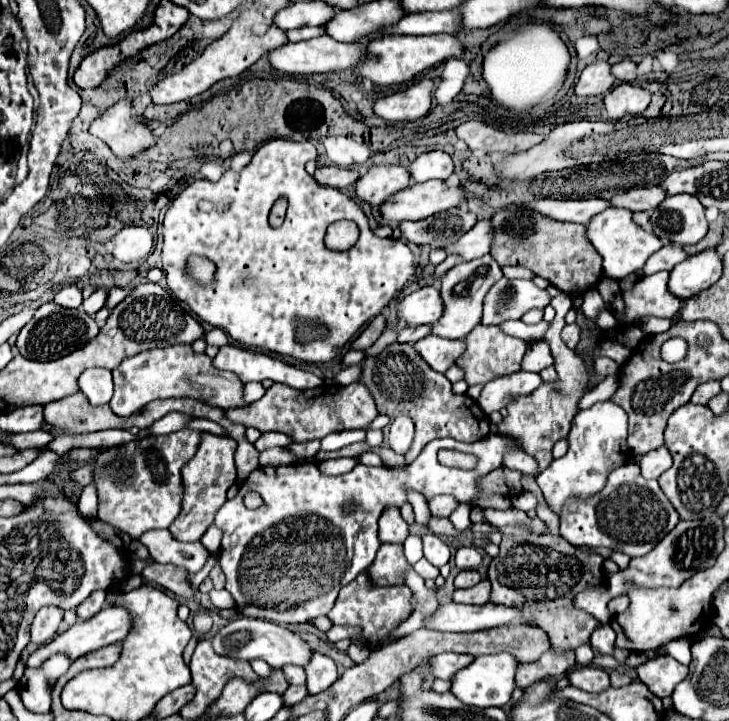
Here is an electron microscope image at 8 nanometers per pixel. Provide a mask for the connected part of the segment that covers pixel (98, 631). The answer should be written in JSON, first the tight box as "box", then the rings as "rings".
{"box":[27,606,131,668],"rings":[[[107,606],[103,608],[99,614],[95,614],[91,620],[79,620],[75,626],[71,626],[69,630],[65,630],[61,636],[57,636],[53,642],[37,648],[29,660],[27,660],[27,666],[31,668],[39,668],[51,654],[57,654],[57,652],[63,652],[67,654],[71,660],[77,660],[79,656],[87,654],[87,652],[93,652],[93,650],[99,650],[103,646],[109,646],[109,644],[115,644],[115,642],[121,642],[123,636],[127,636],[131,628],[131,616],[127,614],[125,608],[119,608],[119,606]]]}

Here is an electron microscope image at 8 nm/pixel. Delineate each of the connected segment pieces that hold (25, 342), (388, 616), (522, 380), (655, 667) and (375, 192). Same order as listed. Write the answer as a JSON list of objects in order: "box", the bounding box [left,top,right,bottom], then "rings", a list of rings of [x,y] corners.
[{"box":[17,302,99,360],"rings":[[[55,302],[43,304],[41,308],[35,310],[33,318],[21,328],[17,336],[17,350],[21,356],[29,360],[57,360],[65,354],[71,354],[77,348],[83,348],[91,338],[95,338],[99,332],[99,326],[91,316],[87,316],[81,308],[59,308]]]},{"box":[327,572,411,648],"rings":[[[361,572],[351,584],[347,584],[347,588],[343,588],[343,592],[339,592],[339,600],[327,616],[331,618],[333,624],[361,626],[363,634],[355,642],[359,642],[367,648],[373,648],[377,644],[377,640],[381,640],[391,630],[395,630],[409,616],[409,610],[411,610],[411,590],[407,586],[375,588],[375,586],[371,586],[367,574]]]},{"box":[477,370,543,416],"rings":[[[519,370],[517,374],[511,374],[505,378],[495,378],[483,386],[481,396],[477,398],[477,404],[489,416],[491,412],[505,408],[509,400],[531,394],[535,388],[541,386],[541,382],[543,380],[539,374],[525,372],[525,370]]]},{"box":[637,656,689,698],"rings":[[[671,656],[651,658],[637,668],[639,680],[645,682],[649,686],[649,690],[659,698],[671,696],[673,688],[687,676],[687,672],[689,672],[689,668],[679,664]]]},{"box":[355,166,411,206],"rings":[[[371,166],[367,174],[355,182],[355,196],[371,206],[379,206],[387,196],[409,184],[411,176],[407,176],[407,168],[403,166]]]}]

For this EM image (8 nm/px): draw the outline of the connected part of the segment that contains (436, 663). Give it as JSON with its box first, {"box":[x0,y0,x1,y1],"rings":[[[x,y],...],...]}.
{"box":[429,652,473,680],"rings":[[[445,652],[445,654],[439,654],[439,656],[433,656],[429,660],[429,670],[435,678],[441,678],[441,680],[451,680],[451,676],[469,666],[473,662],[473,656],[463,656],[463,654],[453,654],[453,652]]]}

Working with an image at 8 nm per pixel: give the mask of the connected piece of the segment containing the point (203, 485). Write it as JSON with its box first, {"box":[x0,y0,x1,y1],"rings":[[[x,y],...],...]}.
{"box":[169,432,237,542],"rings":[[[203,432],[197,454],[183,468],[183,484],[185,484],[183,510],[175,518],[175,522],[169,526],[169,532],[171,532],[171,536],[175,540],[195,542],[213,524],[215,512],[225,504],[225,500],[227,500],[225,494],[233,486],[233,482],[237,478],[235,458],[233,458],[235,448],[237,448],[237,442],[233,438],[229,438],[229,436],[215,436],[215,434]]]}

